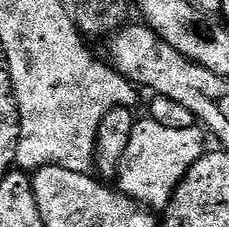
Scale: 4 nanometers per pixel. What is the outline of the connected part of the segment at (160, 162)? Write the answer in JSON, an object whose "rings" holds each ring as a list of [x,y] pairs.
{"rings":[[[150,117],[140,118],[133,129],[133,137],[129,137],[129,149],[125,149],[125,157],[121,157],[118,190],[144,207],[166,209],[179,183],[204,154],[205,135],[198,126],[175,129]]]}

